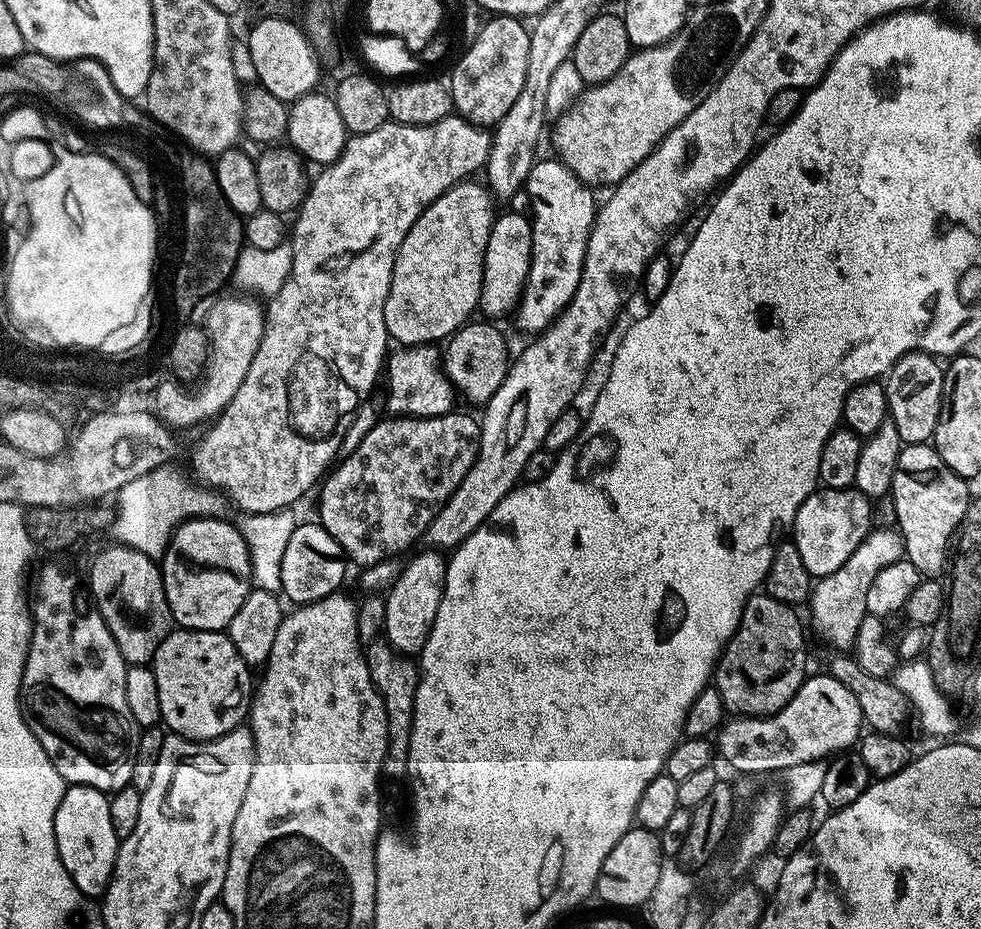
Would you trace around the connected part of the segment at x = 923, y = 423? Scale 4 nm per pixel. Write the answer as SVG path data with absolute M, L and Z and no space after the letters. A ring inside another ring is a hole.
M907 352L888 371L886 379L883 381L884 397L887 400L887 415L894 422L898 430L901 441L904 444L926 444L935 437L938 418L940 417L940 407L944 397L944 368L941 361L929 352Z

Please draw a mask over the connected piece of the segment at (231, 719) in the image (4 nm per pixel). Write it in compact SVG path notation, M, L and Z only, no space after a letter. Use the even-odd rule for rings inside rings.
M177 627L158 646L150 667L158 688L160 718L169 733L203 742L216 740L245 723L252 707L254 672L234 650L227 631Z

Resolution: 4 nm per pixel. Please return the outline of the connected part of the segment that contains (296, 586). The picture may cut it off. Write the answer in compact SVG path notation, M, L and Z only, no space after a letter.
M318 522L312 524L297 523L294 534L290 534L290 543L286 545L286 554L282 554L282 586L280 592L289 596L293 605L309 604L321 600L331 592L341 591L344 580L346 557L338 542Z

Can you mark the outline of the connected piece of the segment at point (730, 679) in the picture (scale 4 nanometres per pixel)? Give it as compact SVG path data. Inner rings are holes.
M754 594L746 602L740 625L735 634L728 639L728 645L720 654L714 669L714 687L724 700L724 707L733 717L737 716L772 716L794 694L806 679L804 672L804 628L796 617L797 609L791 604L783 604L765 594Z

